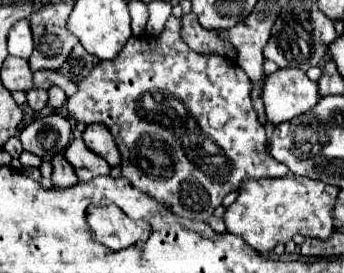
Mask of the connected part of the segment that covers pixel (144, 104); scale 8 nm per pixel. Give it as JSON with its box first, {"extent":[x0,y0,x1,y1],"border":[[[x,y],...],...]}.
{"extent":[67,17,289,221],"border":[[[169,17],[165,29],[159,33],[159,35],[153,35],[153,37],[131,37],[127,41],[127,45],[121,49],[121,53],[115,57],[115,59],[109,59],[109,61],[99,61],[93,71],[81,79],[77,83],[77,93],[71,95],[67,99],[67,109],[69,113],[73,113],[73,117],[79,121],[79,123],[85,123],[85,125],[91,125],[91,123],[103,123],[111,135],[115,137],[115,143],[121,151],[121,171],[123,171],[123,177],[127,177],[133,185],[137,185],[141,191],[149,193],[153,199],[157,199],[159,203],[163,203],[167,209],[171,209],[175,215],[179,217],[187,217],[187,219],[195,219],[195,221],[207,221],[215,207],[221,205],[223,197],[231,191],[237,191],[241,181],[247,177],[247,171],[249,171],[249,177],[253,179],[261,179],[261,177],[285,177],[289,173],[289,169],[277,161],[273,161],[273,157],[267,153],[265,145],[267,145],[267,135],[265,135],[265,127],[259,123],[259,117],[253,109],[253,101],[251,101],[251,81],[249,77],[245,77],[245,71],[235,63],[235,61],[227,61],[225,57],[219,57],[219,55],[201,55],[201,53],[195,53],[191,51],[185,43],[181,43],[181,21],[179,17]]]}

